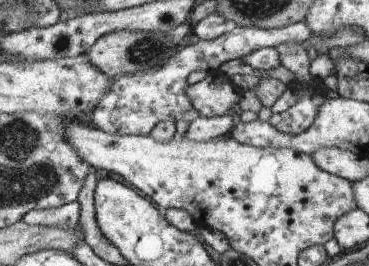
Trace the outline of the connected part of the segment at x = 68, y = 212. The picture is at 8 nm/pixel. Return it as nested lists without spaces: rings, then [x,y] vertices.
[[[78,200],[62,207],[45,210],[33,209],[22,218],[28,225],[41,225],[51,228],[77,228],[81,222],[81,205]]]

